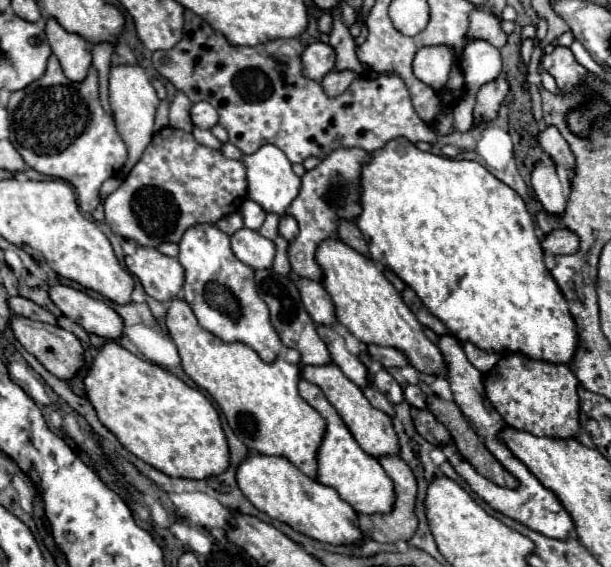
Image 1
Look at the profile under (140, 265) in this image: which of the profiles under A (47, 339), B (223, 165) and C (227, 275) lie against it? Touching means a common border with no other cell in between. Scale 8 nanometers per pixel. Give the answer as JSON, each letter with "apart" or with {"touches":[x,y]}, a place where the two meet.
{"A":"apart","B":{"touches":[146,247]},"C":{"touches":[184,275]}}

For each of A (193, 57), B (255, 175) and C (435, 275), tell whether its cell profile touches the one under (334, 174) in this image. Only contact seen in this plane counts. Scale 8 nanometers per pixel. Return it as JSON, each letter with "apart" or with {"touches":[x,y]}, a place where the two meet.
{"A":{"touches":[347,147]},"B":{"touches":[296,196]},"C":{"touches":[362,187]}}

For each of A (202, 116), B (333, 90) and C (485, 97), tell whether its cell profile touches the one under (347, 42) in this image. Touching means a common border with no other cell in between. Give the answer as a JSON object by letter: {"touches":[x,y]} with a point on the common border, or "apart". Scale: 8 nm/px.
{"A":"apart","B":{"touches":[346,69]},"C":"apart"}

